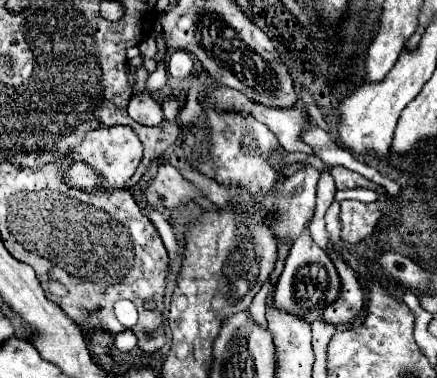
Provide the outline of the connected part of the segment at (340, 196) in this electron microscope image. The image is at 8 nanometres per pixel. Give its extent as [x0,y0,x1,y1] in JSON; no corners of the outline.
[336,188,378,202]

